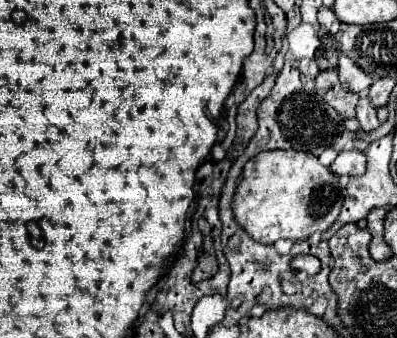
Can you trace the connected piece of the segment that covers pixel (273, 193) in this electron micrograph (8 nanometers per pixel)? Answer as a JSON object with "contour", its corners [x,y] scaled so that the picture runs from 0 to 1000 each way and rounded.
{"contour":[[[673,444],[652,450],[632,473],[622,473],[612,497],[607,538],[587,592],[587,639],[612,669],[612,680],[657,722],[688,722],[708,704],[718,710],[773,710],[793,686],[819,686],[849,651],[864,604],[864,574],[854,556],[854,527],[819,491],[798,479],[798,467],[778,450],[748,444]]]}

